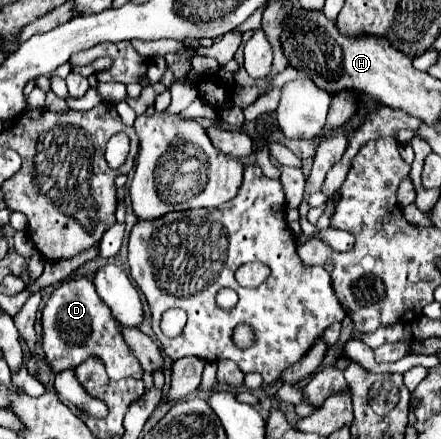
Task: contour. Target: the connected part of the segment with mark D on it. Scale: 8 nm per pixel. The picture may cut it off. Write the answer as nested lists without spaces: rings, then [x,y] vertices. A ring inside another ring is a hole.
[[[73,278],[63,282],[47,300],[47,308],[43,310],[43,354],[51,364],[53,372],[61,372],[67,368],[79,366],[79,362],[87,360],[89,356],[103,358],[107,366],[107,374],[111,378],[141,378],[143,368],[139,360],[129,352],[127,344],[123,342],[109,306],[99,298],[95,286],[89,278]]]

